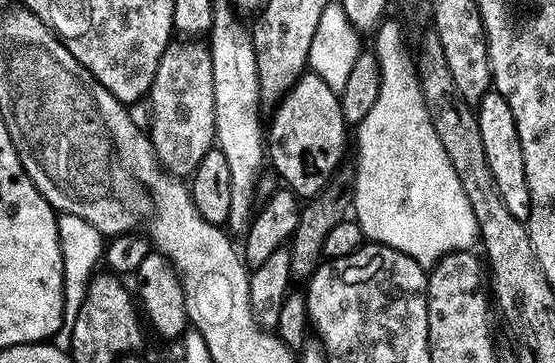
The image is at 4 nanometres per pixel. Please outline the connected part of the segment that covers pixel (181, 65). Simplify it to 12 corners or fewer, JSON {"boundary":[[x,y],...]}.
{"boundary":[[172,43],[146,96],[151,150],[176,179],[217,136],[210,50]]}

